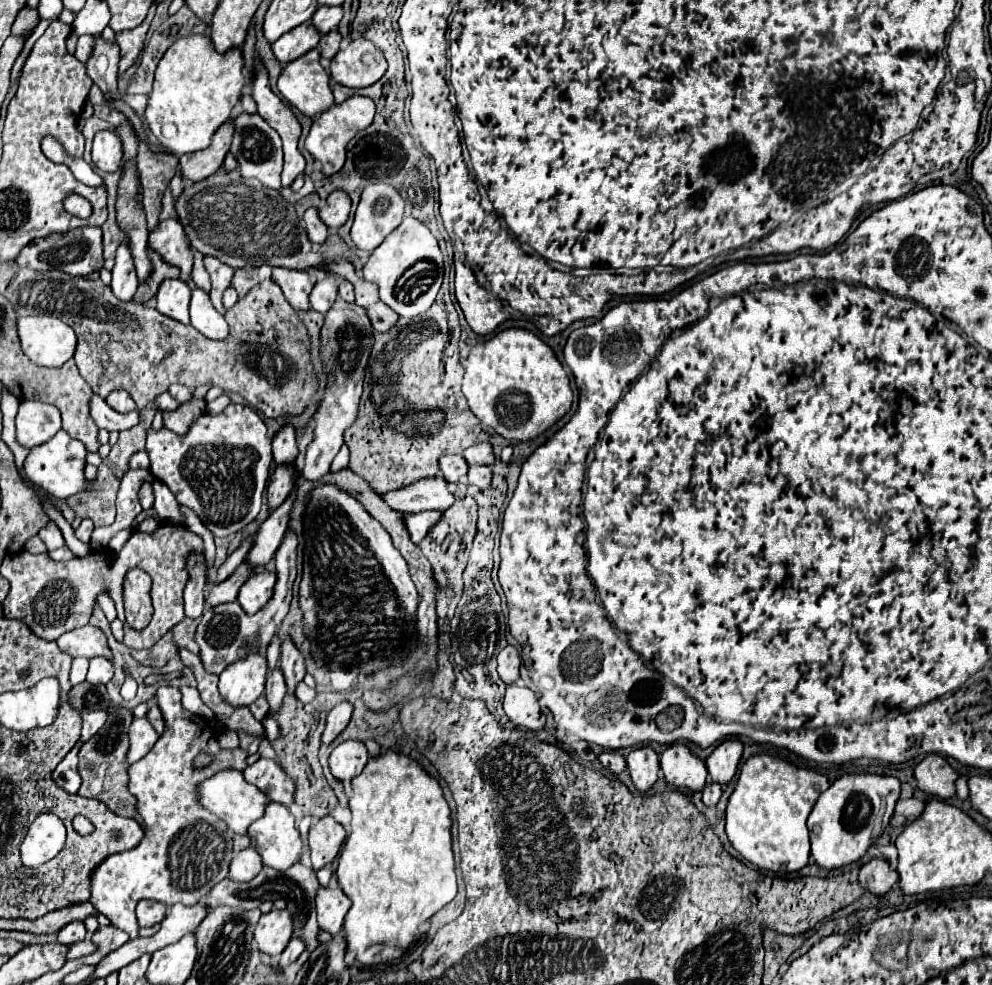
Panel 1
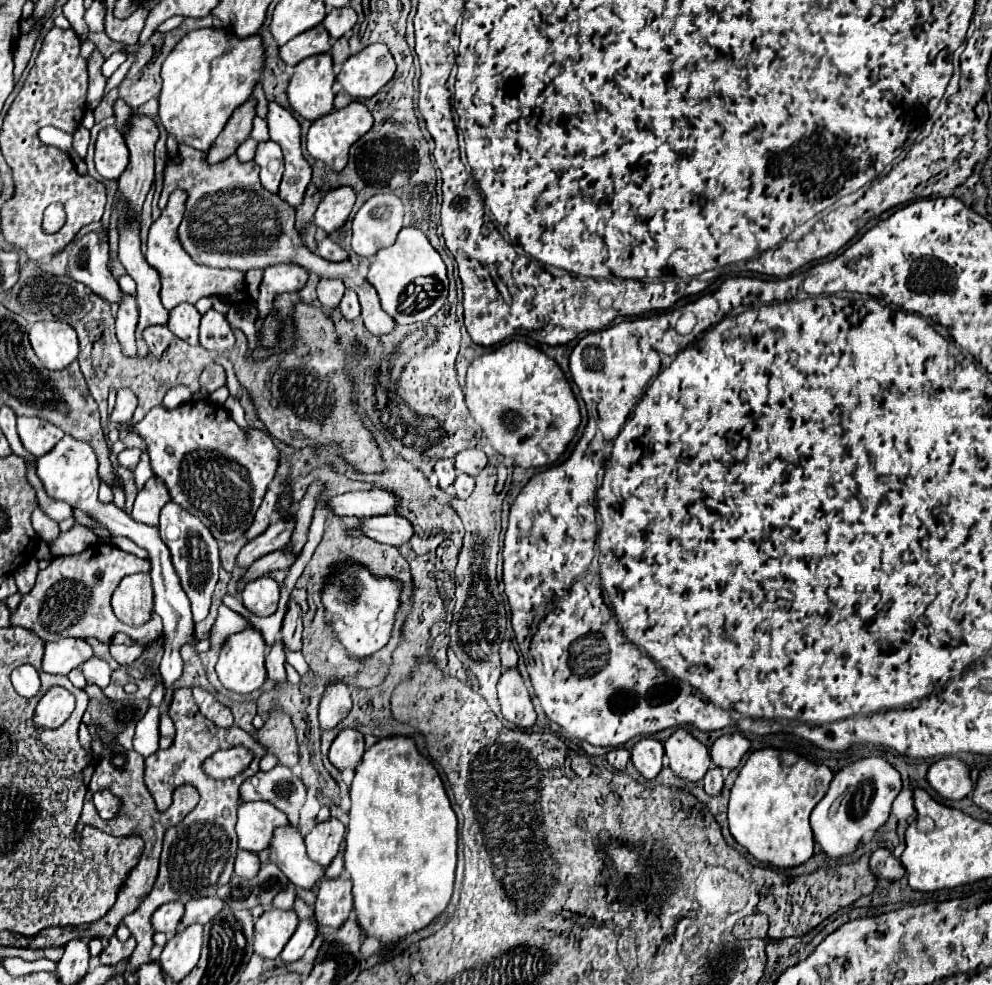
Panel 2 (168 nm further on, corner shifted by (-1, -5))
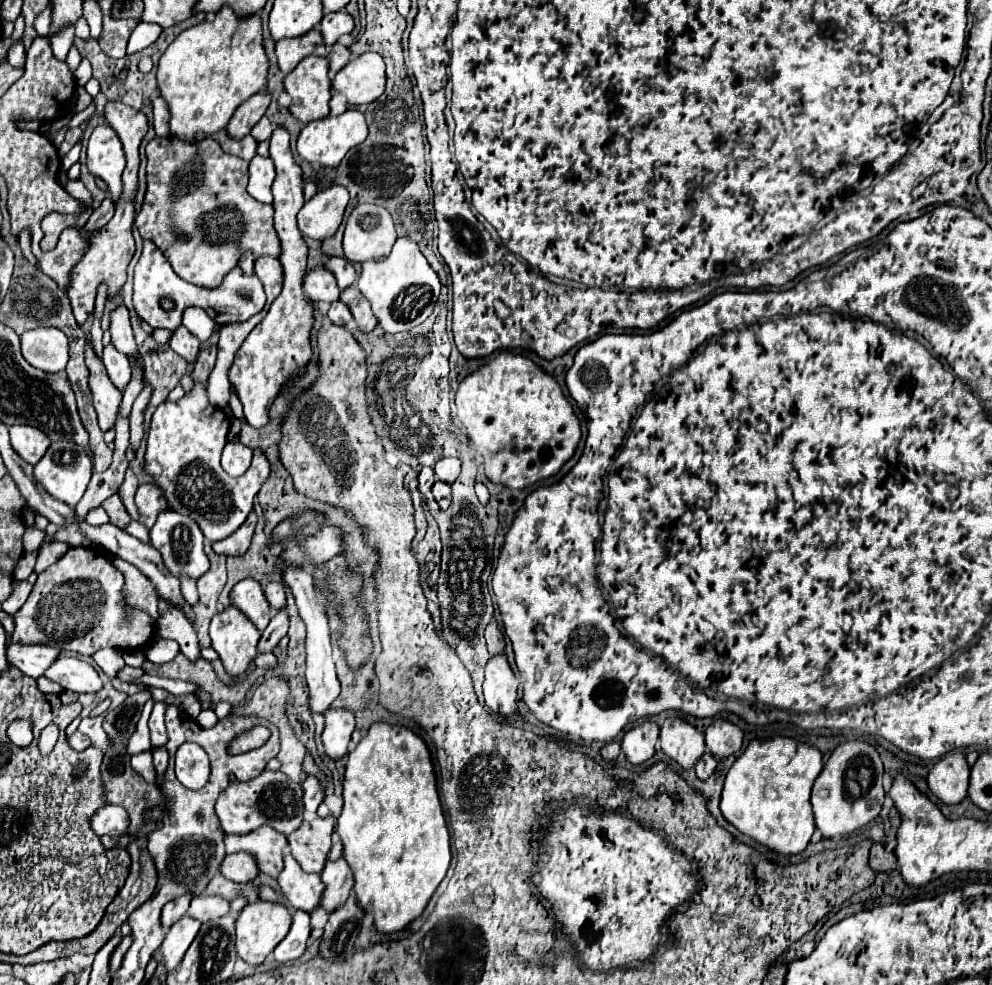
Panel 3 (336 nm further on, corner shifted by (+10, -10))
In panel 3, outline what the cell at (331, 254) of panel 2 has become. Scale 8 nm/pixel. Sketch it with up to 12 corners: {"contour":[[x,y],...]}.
{"contour":[[327,257],[325,269],[335,275],[339,289],[355,281],[349,259]]}

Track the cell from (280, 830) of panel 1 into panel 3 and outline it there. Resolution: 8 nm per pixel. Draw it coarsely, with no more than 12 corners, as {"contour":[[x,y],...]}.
{"contour":[[287,853],[277,877],[289,905],[311,911],[323,893],[317,873],[305,873]]}

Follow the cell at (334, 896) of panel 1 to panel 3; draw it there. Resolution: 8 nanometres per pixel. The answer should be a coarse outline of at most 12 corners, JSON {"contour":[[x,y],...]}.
{"contour":[[343,859],[327,861],[319,907],[333,913],[353,889],[353,873]]}

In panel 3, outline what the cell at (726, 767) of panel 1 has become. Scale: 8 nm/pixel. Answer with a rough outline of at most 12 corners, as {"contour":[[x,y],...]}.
{"contour":[[729,721],[705,731],[705,745],[717,759],[735,755],[743,731]]}

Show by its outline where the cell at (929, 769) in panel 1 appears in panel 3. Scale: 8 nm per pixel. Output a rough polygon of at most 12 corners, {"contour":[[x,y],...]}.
{"contour":[[947,753],[929,771],[931,793],[947,805],[965,799],[969,765]]}

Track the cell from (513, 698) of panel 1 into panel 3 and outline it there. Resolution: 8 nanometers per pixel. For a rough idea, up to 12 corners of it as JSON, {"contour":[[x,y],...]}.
{"contour":[[491,657],[485,669],[487,707],[517,715],[517,679],[507,657]]}

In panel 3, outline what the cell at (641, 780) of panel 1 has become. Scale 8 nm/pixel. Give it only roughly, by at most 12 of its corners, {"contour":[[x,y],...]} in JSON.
{"contour":[[643,723],[625,733],[621,749],[631,765],[655,755],[659,727]]}

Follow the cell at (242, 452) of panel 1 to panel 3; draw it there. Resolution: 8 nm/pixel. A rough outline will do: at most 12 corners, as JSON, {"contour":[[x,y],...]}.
{"contour":[[205,385],[161,403],[145,471],[215,543],[243,525],[271,467],[221,467],[229,419]]}

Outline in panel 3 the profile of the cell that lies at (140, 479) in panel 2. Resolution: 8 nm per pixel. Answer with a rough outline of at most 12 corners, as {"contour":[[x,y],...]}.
{"contour":[[145,385],[129,415],[129,442],[135,450],[143,439],[143,409],[151,389]]}

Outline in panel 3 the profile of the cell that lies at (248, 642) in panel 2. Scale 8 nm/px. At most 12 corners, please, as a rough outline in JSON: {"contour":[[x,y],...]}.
{"contour":[[233,605],[211,619],[211,647],[243,677],[261,633]]}

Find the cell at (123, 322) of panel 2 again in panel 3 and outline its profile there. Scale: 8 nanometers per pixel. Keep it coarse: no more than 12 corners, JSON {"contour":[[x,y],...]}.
{"contour":[[109,343],[103,351],[107,375],[123,391],[131,379],[127,357]]}

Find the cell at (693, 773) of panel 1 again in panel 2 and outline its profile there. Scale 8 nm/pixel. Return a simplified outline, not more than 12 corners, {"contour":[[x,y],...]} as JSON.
{"contour":[[678,728],[664,742],[670,768],[688,782],[712,764],[708,746]]}

